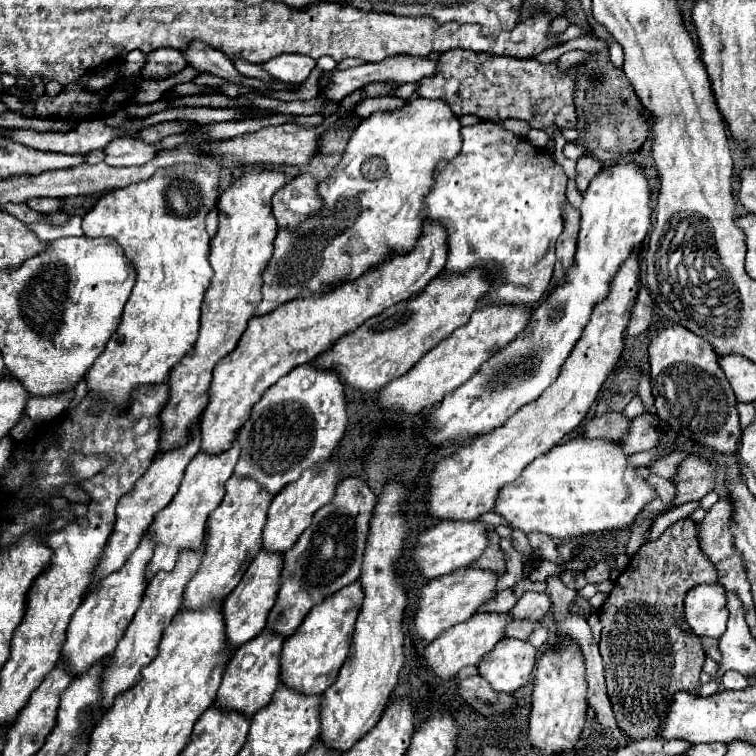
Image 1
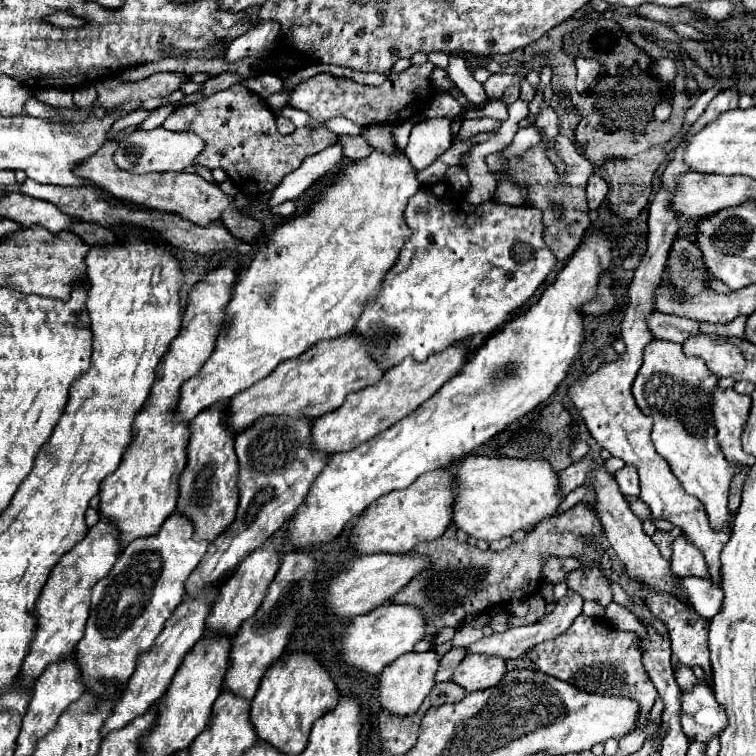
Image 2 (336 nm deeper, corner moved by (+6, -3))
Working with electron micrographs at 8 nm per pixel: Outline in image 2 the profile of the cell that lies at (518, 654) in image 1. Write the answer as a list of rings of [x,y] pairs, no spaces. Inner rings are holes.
[[[472,653],[456,667],[452,681],[462,685],[468,693],[488,689],[500,683],[506,673],[506,659],[496,655]]]

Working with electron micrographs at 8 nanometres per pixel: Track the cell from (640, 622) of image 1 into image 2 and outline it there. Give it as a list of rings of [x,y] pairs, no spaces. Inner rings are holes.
[[[674,527],[672,531],[656,531],[656,533],[652,535],[652,541],[656,543],[656,547],[660,549],[660,553],[662,553],[664,559],[670,561],[670,557],[672,557],[672,543],[674,543],[674,539],[676,539],[680,533],[682,533],[682,531],[680,531],[678,527]]]

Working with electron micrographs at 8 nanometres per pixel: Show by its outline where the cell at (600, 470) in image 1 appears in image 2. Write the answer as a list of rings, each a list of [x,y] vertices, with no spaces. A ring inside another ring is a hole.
[[[470,455],[454,465],[456,469],[456,485],[458,485],[458,499],[454,503],[454,525],[468,535],[484,541],[496,541],[502,537],[510,537],[516,531],[530,531],[546,517],[558,515],[558,507],[564,501],[560,493],[560,479],[552,465],[544,459],[510,459],[510,457],[482,457]]]

